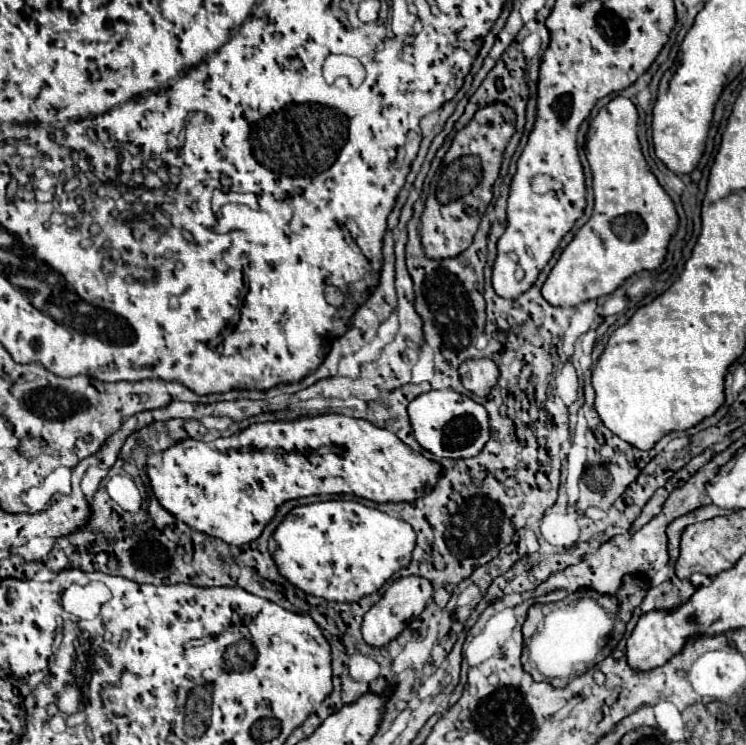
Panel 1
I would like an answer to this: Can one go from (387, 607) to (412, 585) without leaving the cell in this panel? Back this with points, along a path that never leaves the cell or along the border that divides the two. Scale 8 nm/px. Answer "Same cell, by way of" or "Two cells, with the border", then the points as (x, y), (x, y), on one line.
Same cell, by way of (396, 591)

